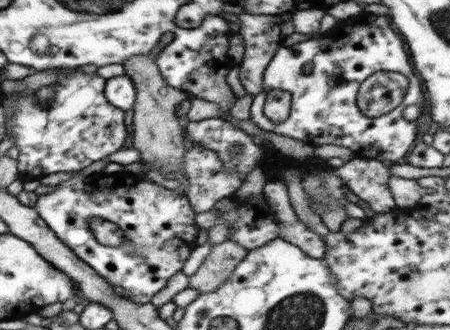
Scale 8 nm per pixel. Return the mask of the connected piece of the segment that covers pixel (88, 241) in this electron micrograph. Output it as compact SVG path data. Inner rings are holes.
M129 169L117 174L92 174L87 179L75 173L51 192L39 195L34 209L80 260L111 286L125 289L127 300L141 304L151 303L168 279L183 271L187 257L197 246L195 236L200 230L182 188L171 191ZM92 218L115 223L126 231L127 240L116 247L102 245L89 228Z

